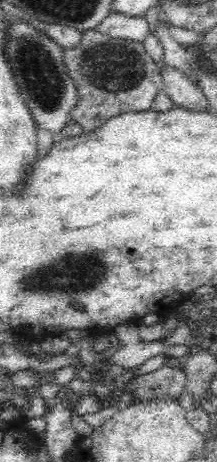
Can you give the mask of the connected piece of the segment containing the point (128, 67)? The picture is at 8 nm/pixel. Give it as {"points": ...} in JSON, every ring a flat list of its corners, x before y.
{"points":[[77,30,77,43,61,48,65,72,75,86,75,103,68,112,70,121,79,123,83,132,90,132,110,118,129,113,148,111,157,92,162,89,162,72,144,49,141,42,119,39,98,30]]}

